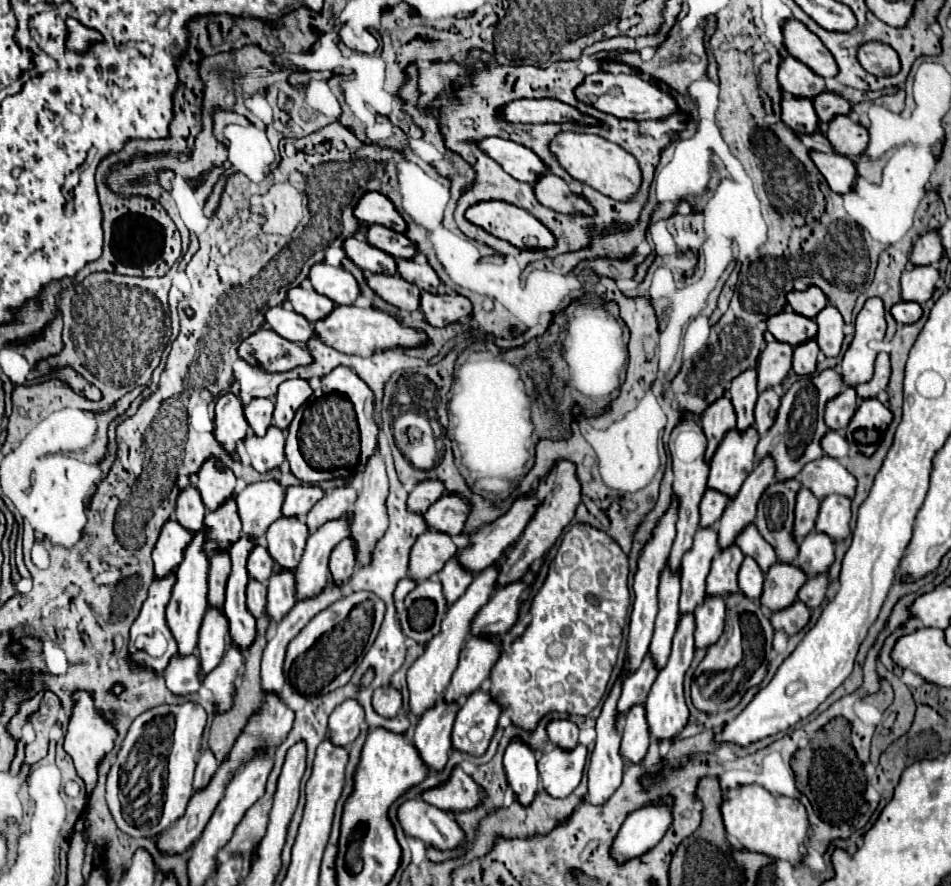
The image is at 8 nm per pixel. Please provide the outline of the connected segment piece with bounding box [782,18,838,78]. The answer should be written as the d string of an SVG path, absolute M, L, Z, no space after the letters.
M796 18L784 20L782 38L784 38L784 48L788 50L788 54L804 62L816 74L828 78L838 72L838 66L834 62L834 56L830 56L830 50L800 20Z

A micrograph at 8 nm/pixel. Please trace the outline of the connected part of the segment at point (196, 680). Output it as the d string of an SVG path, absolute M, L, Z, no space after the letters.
M174 654L174 660L170 660L166 674L164 674L168 690L172 690L176 696L186 696L192 692L198 692L200 688L200 668L198 668L198 656L178 656Z

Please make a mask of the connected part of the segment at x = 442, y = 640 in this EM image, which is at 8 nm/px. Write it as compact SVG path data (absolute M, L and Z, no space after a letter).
M494 564L494 568L486 568L486 572L478 572L478 576L474 576L468 590L448 608L446 618L442 620L442 632L428 642L428 648L424 650L424 654L410 666L410 670L408 670L410 712L414 712L418 718L422 716L424 710L432 708L438 700L442 700L446 686L450 684L452 672L456 670L462 644L470 634L470 624L474 622L474 616L488 604L488 600L496 588L498 588L498 564Z

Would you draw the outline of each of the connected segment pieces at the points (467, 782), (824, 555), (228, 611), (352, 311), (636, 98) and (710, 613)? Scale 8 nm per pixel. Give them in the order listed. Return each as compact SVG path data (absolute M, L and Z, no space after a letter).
M454 766L446 782L420 792L420 798L446 812L470 810L480 802L482 790L476 786L476 782L468 774L462 772L460 766Z
M814 530L800 542L796 564L806 574L826 572L832 562L834 562L834 540L830 540L830 536L826 536L824 532Z
M242 536L238 542L230 546L230 558L232 558L232 572L226 584L226 602L224 602L224 614L228 618L232 644L238 648L248 648L254 642L256 636L256 620L250 616L246 608L246 584L248 584L248 572L246 572L246 560L256 544L250 544L246 536Z
M334 306L334 312L326 316L326 320L314 322L314 338L324 342L326 346L344 352L344 354L358 354L358 356L372 356L374 352L388 350L390 346L418 346L424 342L424 334L418 330L404 328L396 318L386 312L374 308L356 308L356 306Z
M610 72L590 74L582 84L578 84L578 88L574 88L574 96L578 96L578 100L594 106L600 112L612 114L616 118L628 118L628 120L660 120L664 116L678 112L676 100L668 92L660 90L656 84L648 80L642 80L636 74L630 76L610 74Z
M706 594L706 600L698 604L696 616L696 632L694 632L694 642L698 648L708 648L712 646L724 628L724 600L718 600L718 596Z

